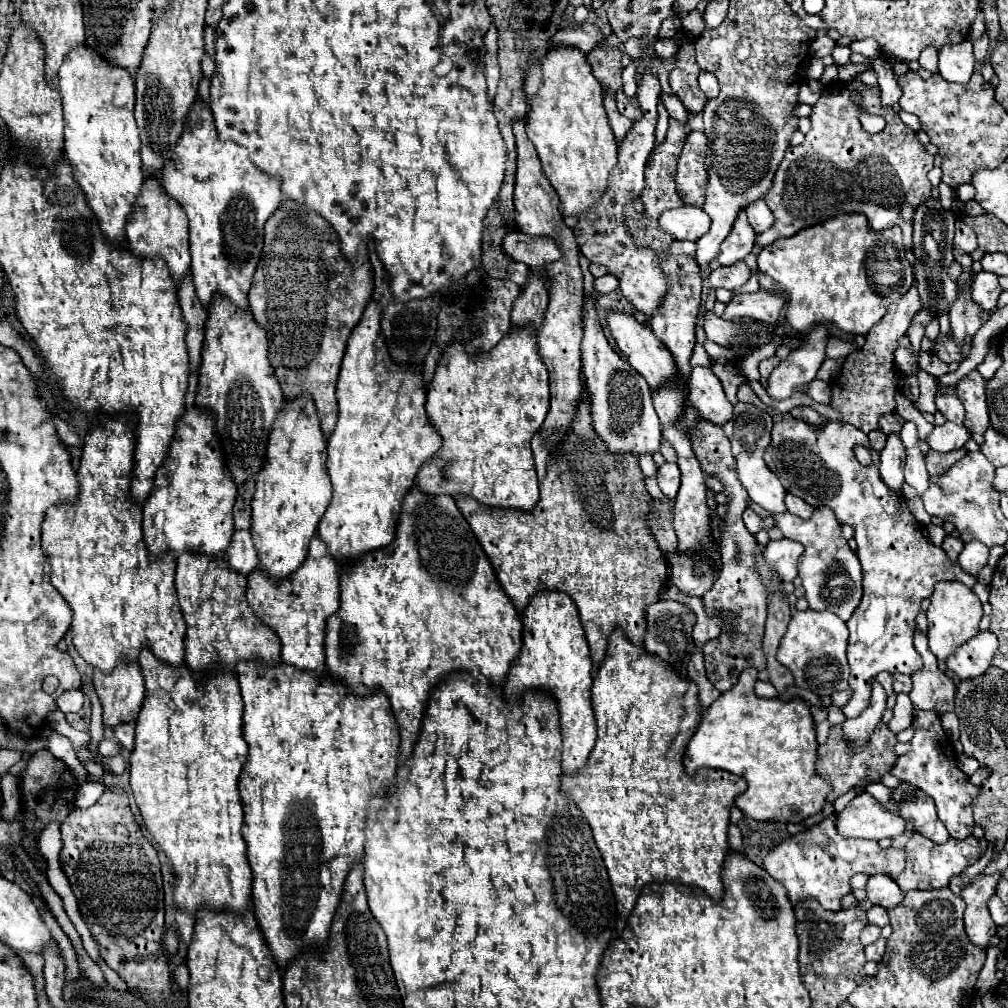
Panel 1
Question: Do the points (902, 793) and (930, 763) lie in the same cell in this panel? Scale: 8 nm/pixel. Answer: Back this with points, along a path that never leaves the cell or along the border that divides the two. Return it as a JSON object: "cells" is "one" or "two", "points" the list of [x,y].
{"cells":"two","points":[[901,782],[909,783],[909,785],[913,785],[913,787],[924,791],[931,797],[935,802],[939,819],[945,824],[950,837]]}

